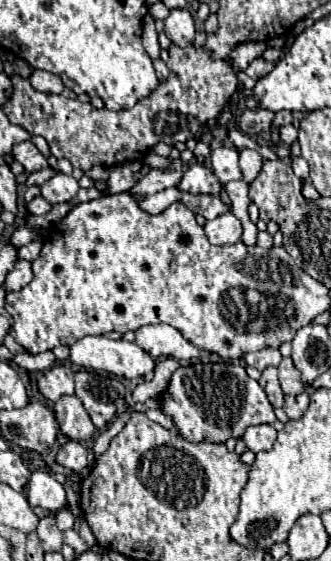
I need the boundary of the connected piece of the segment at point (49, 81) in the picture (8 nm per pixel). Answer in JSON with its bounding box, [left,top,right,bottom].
[29,70,65,94]

